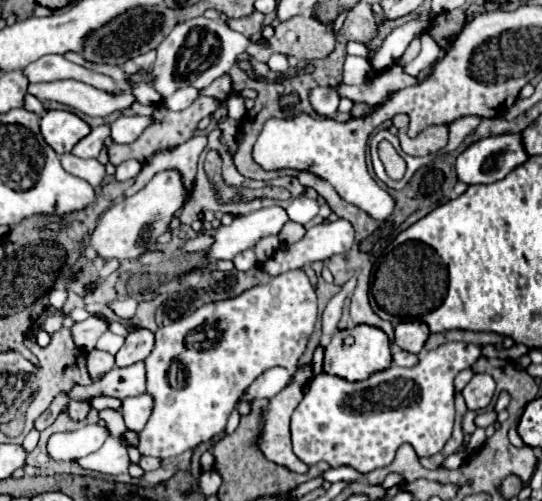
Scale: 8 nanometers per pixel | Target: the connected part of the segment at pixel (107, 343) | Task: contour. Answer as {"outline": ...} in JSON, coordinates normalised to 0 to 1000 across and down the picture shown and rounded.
{"outline":[[[196,661],[196,665],[192,665],[185,677],[181,677],[177,697],[196,701],[196,705],[203,705],[203,709],[214,709],[214,705],[218,705],[218,697],[221,697],[221,689],[229,689],[229,673],[210,669],[210,665]]]}

